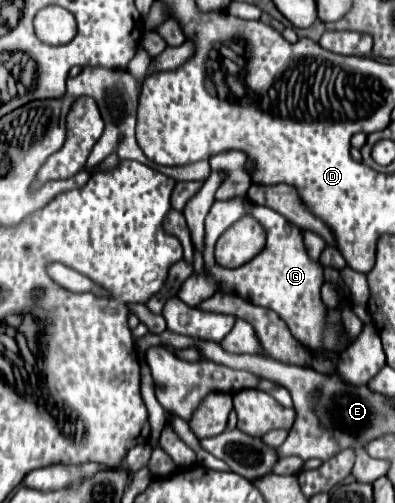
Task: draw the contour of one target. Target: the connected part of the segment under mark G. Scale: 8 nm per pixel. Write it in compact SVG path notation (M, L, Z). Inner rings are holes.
M236 196L230 200L216 200L206 216L206 240L204 240L204 262L210 276L192 274L178 290L178 298L190 306L198 306L206 298L210 298L218 288L226 288L230 292L236 292L238 296L244 296L252 304L264 306L268 310L274 310L290 328L292 336L304 344L310 352L322 350L320 344L320 320L324 320L326 306L320 300L320 286L324 284L324 268L314 262L306 248L302 232L288 222L284 216L274 212L272 208L258 206L248 200L248 196ZM244 216L252 216L258 220L266 230L266 246L264 250L254 256L250 262L242 264L240 268L222 268L214 260L214 244L222 232L226 232L234 222L238 222Z

